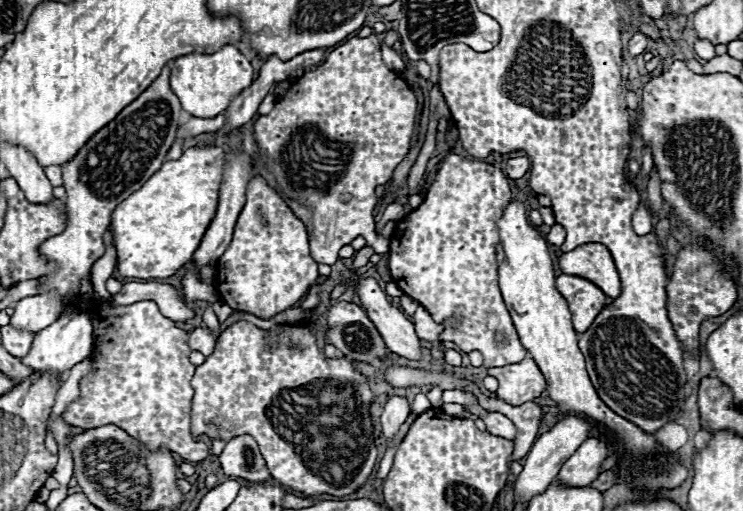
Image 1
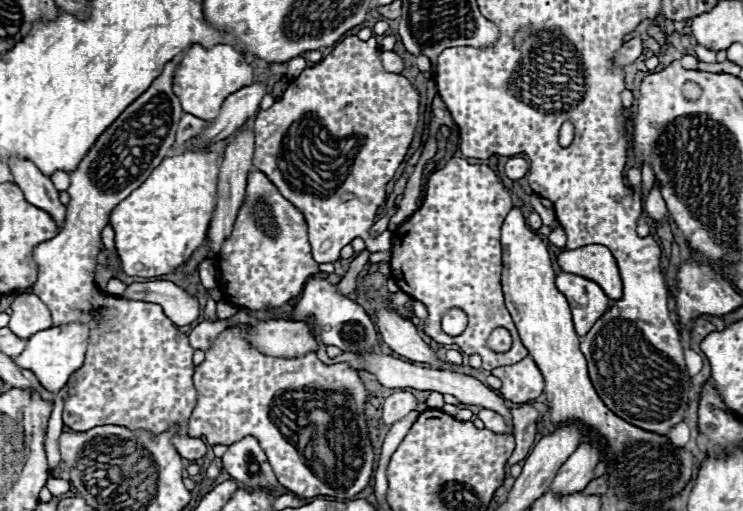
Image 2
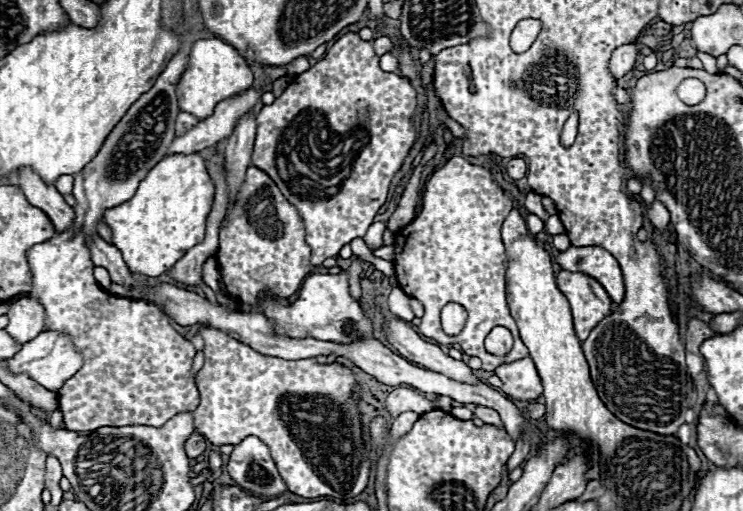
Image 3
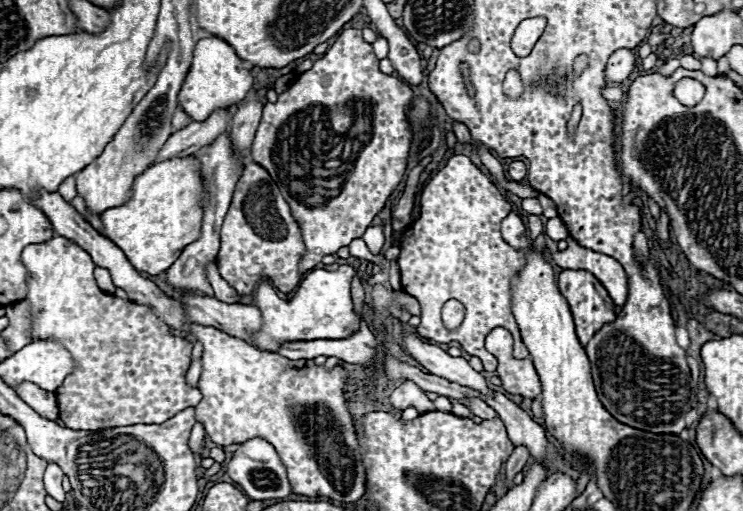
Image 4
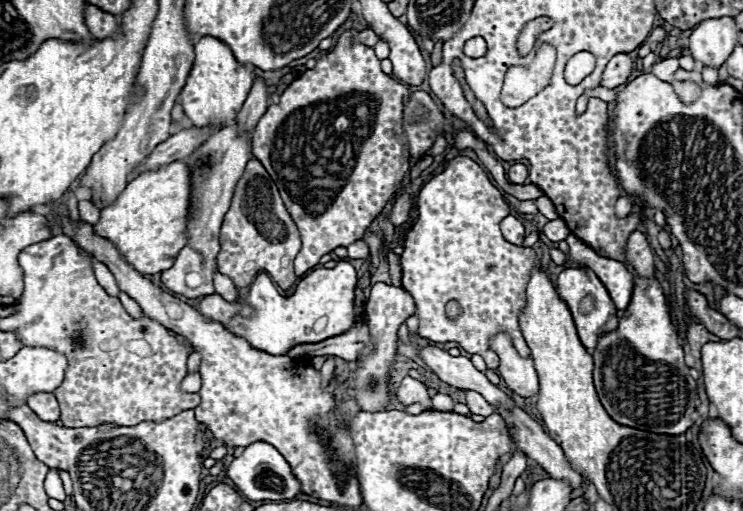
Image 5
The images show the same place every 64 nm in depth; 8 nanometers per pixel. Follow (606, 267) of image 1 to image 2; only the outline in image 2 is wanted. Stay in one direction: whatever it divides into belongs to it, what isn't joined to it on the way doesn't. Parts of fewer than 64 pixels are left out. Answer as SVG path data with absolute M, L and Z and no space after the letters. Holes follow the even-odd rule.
M590 244L576 250L564 250L558 256L564 272L574 272L596 282L612 300L622 298L622 280L612 252L606 246Z

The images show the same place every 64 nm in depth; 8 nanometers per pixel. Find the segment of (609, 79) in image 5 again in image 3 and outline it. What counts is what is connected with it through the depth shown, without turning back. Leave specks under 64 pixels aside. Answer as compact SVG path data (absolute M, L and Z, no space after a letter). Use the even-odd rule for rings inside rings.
M626 44L614 50L610 58L610 72L614 78L624 78L632 68L638 58L638 46L636 44Z

